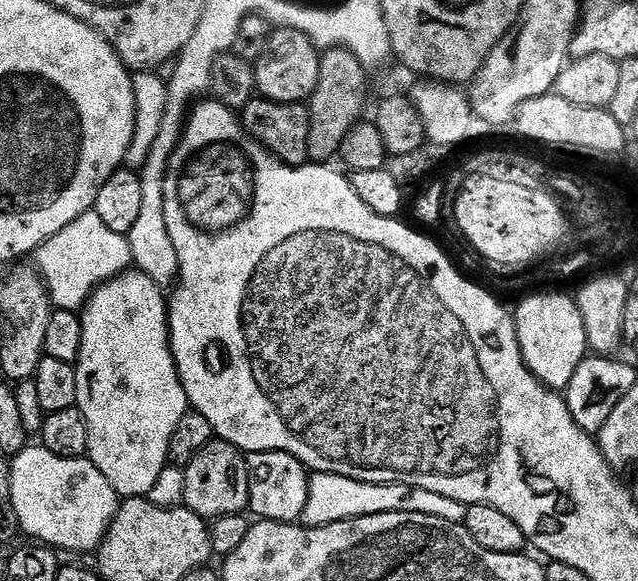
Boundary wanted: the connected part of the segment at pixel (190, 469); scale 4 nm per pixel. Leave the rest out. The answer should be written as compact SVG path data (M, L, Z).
M214 440L184 467L184 505L206 520L240 515L249 510L249 459L230 442Z

